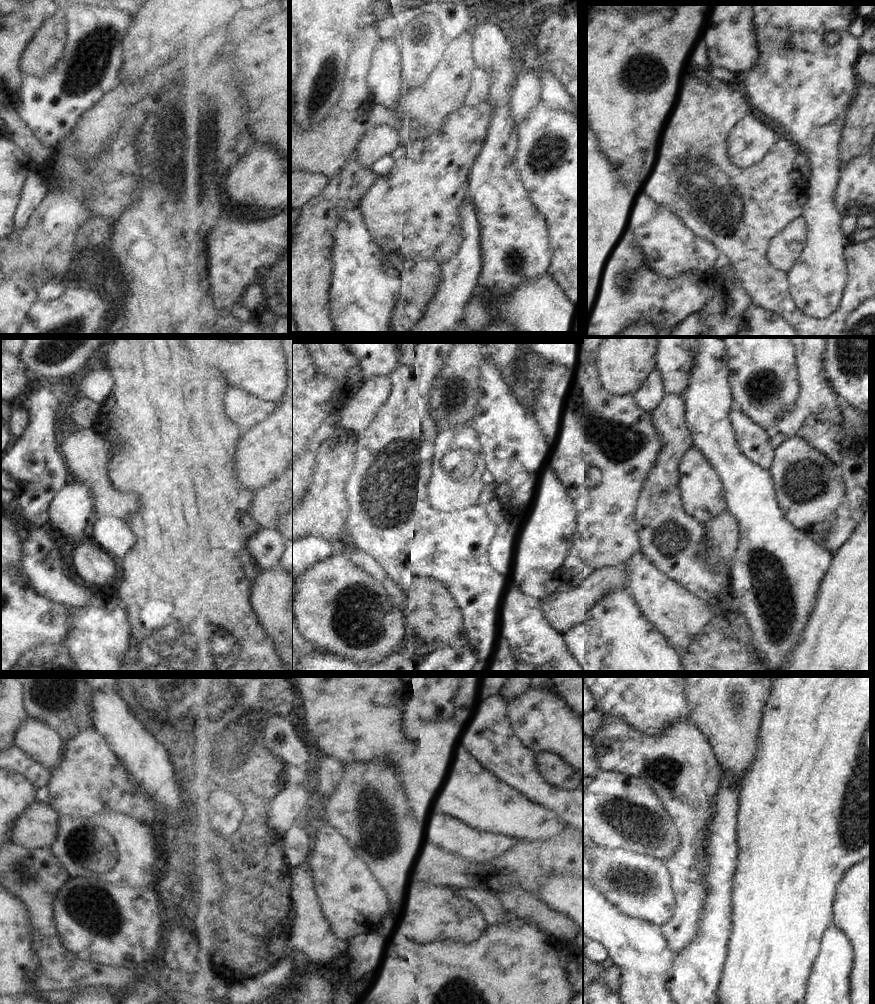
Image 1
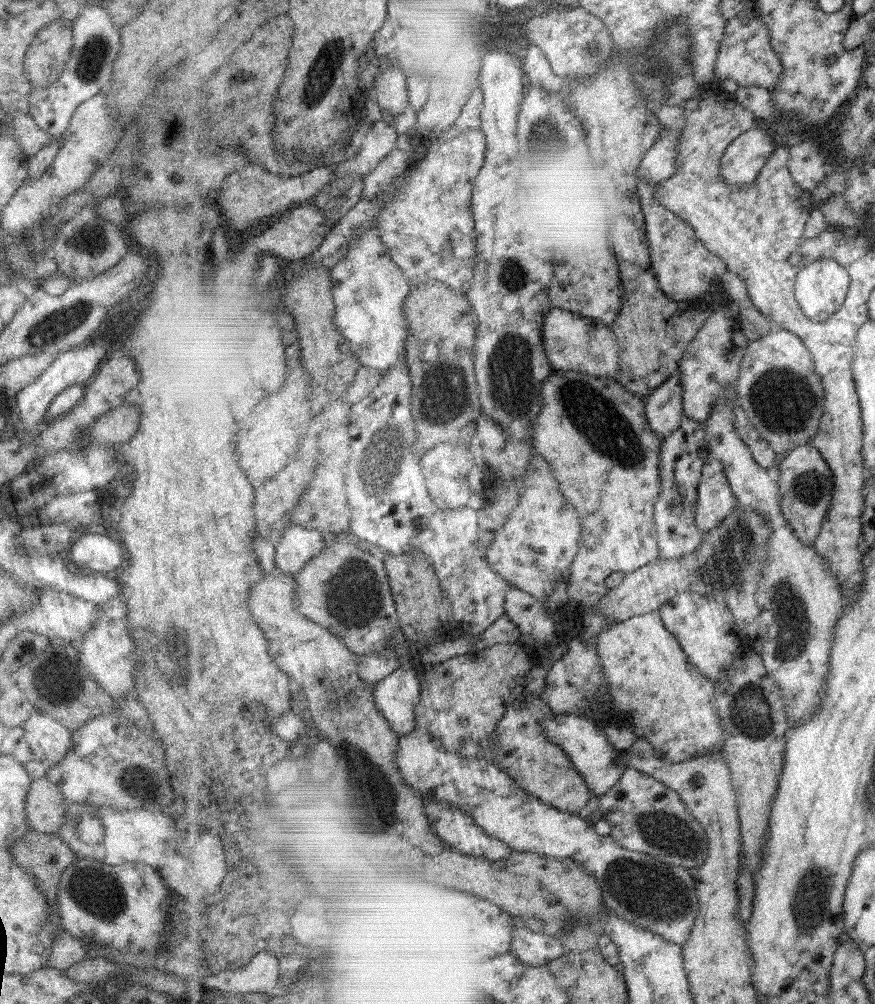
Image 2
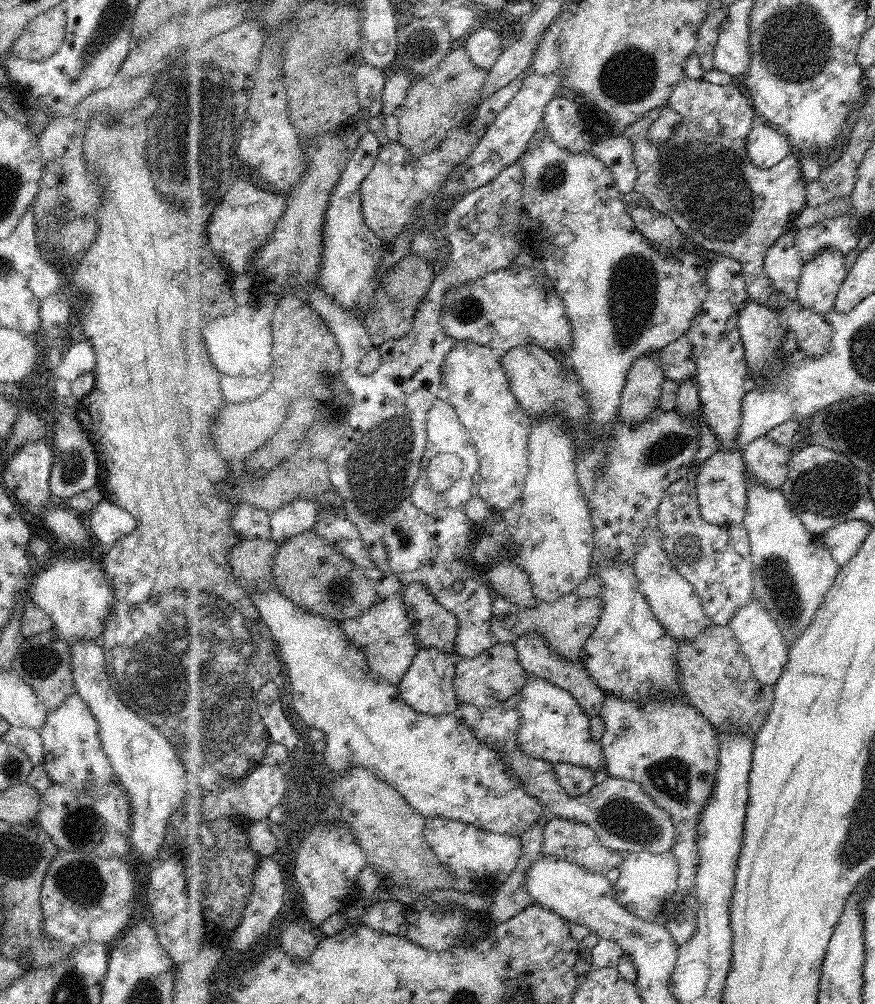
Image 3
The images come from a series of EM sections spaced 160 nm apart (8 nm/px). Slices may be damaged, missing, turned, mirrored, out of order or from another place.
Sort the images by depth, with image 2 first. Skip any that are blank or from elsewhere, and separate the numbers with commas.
2, 1, 3

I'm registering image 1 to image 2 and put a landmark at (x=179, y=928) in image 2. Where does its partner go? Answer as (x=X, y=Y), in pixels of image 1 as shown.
(x=189, y=951)

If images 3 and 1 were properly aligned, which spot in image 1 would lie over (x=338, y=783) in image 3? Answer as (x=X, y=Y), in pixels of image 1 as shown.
(x=349, y=806)

